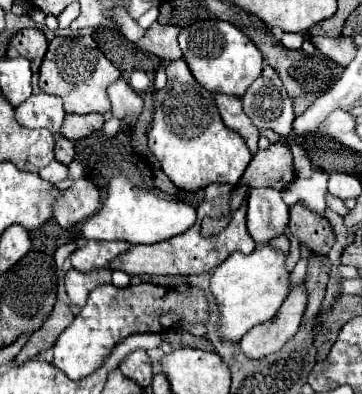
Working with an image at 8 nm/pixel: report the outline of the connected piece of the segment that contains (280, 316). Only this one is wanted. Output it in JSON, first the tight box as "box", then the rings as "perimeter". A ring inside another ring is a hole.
{"box":[240,285,306,359],"perimeter":[[[300,285],[286,297],[280,311],[272,321],[268,321],[268,325],[256,325],[256,329],[250,329],[242,337],[240,349],[244,351],[244,355],[250,359],[260,359],[280,351],[296,335],[304,307],[306,293],[304,287]]]}

